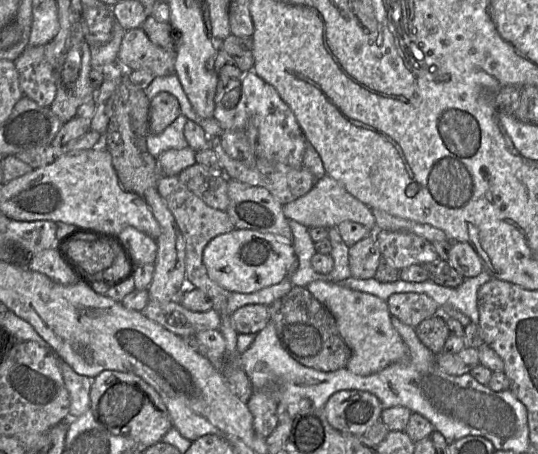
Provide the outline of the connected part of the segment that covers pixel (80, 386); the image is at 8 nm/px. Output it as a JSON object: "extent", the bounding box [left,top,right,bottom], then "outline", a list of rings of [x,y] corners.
{"extent":[59,358,94,419],"outline":[[[59,358],[64,384],[70,396],[69,418],[75,419],[90,409],[90,389],[94,378],[80,375]]]}

